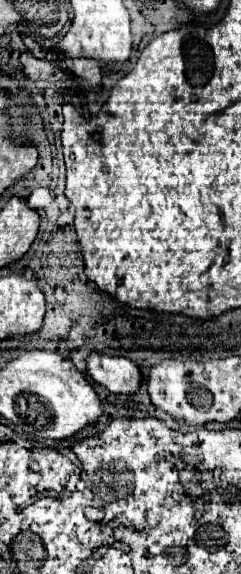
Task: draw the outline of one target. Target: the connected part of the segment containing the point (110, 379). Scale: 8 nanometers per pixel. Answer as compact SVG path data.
M92 353L88 357L88 375L92 381L100 383L112 393L132 395L138 391L142 383L142 373L136 363L124 357L106 357L100 353Z

